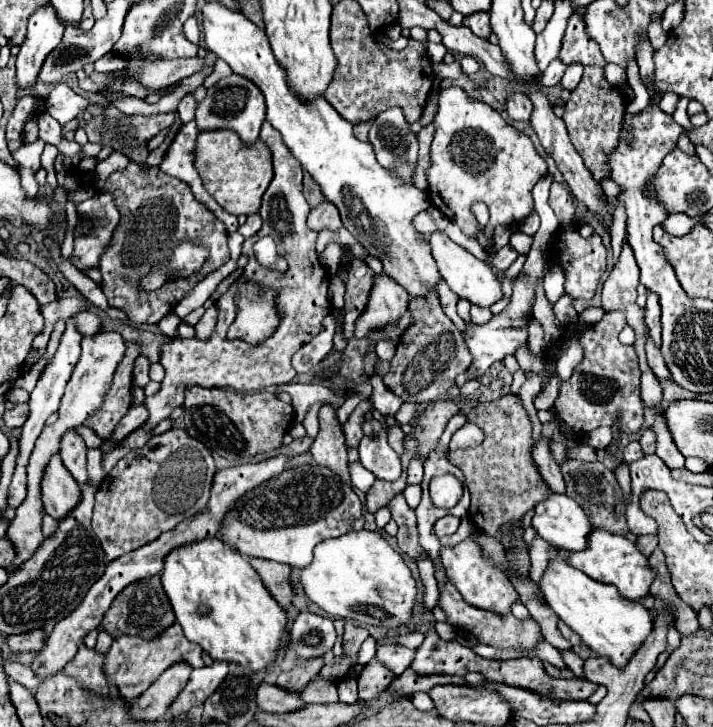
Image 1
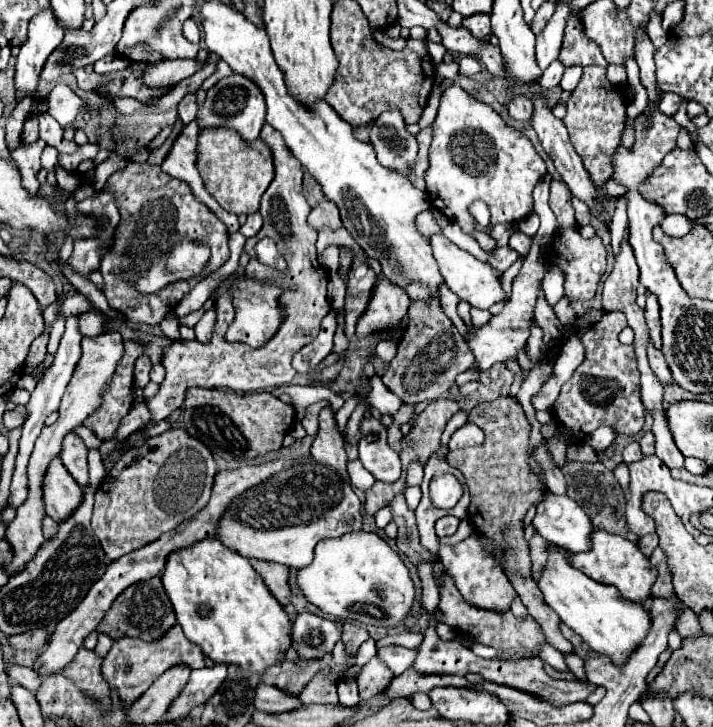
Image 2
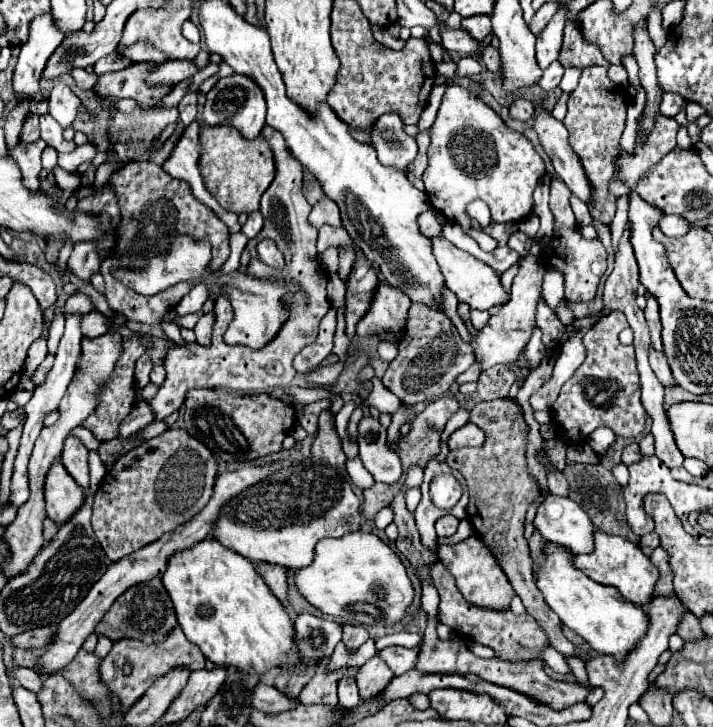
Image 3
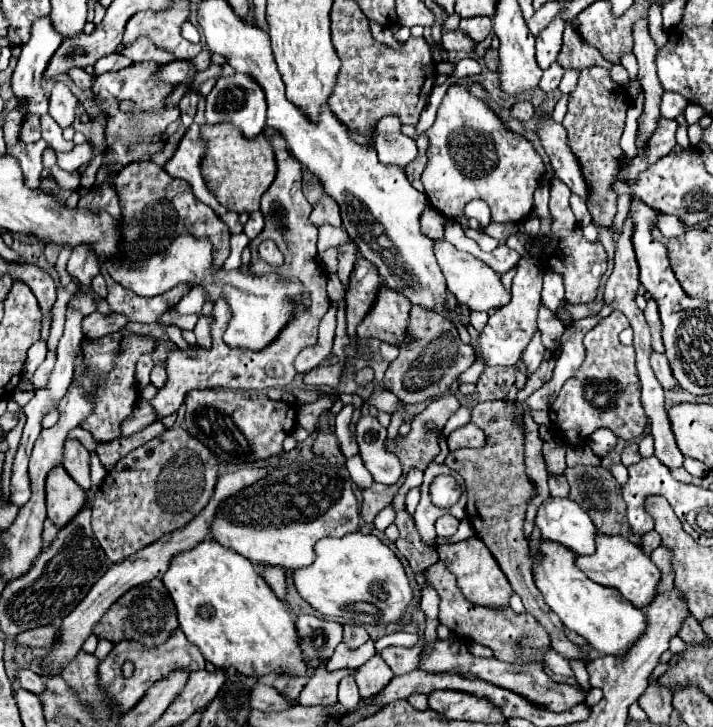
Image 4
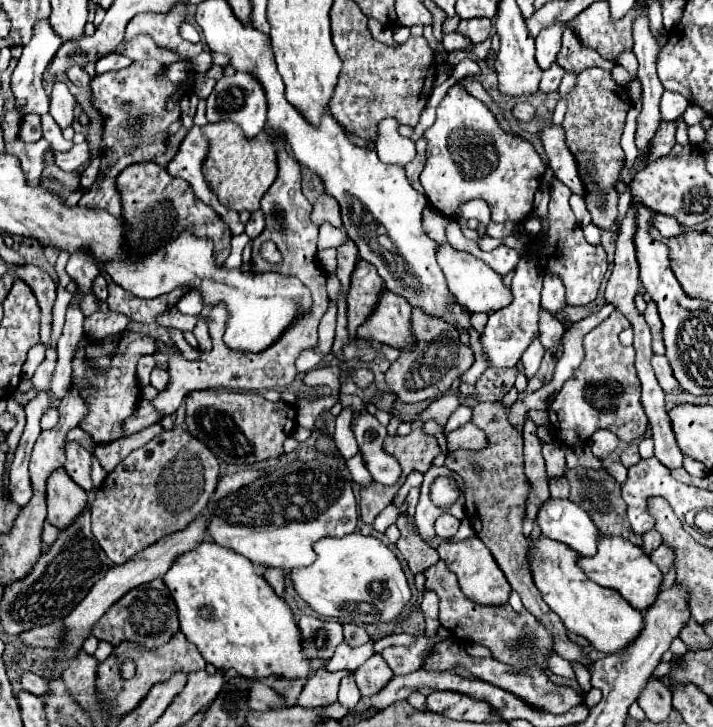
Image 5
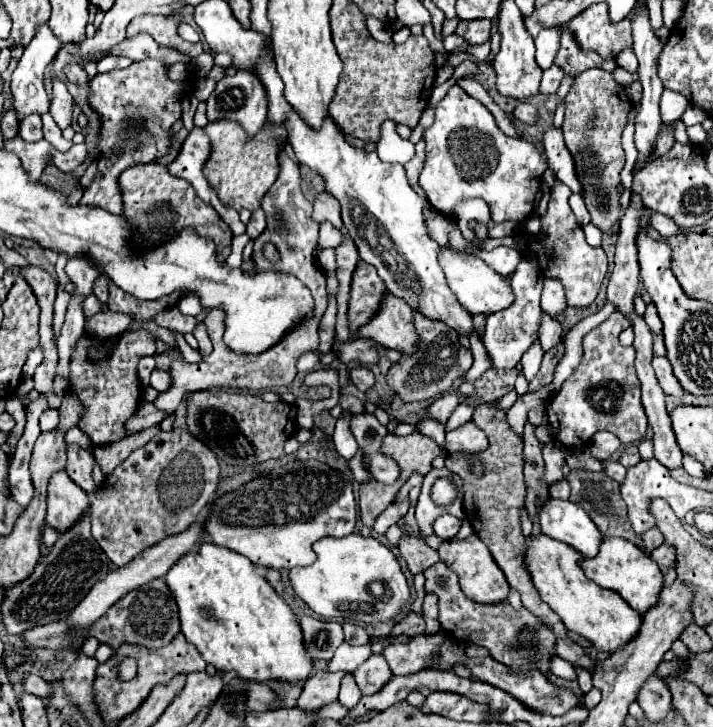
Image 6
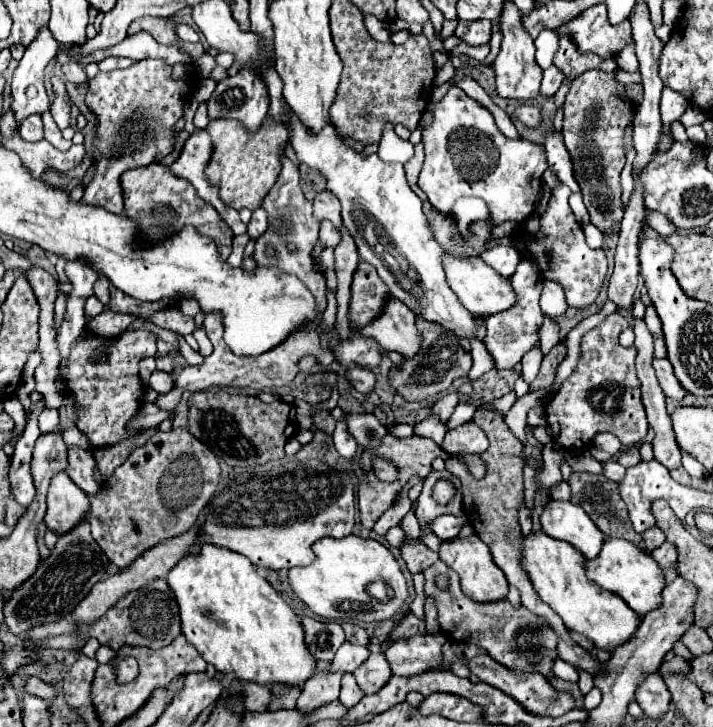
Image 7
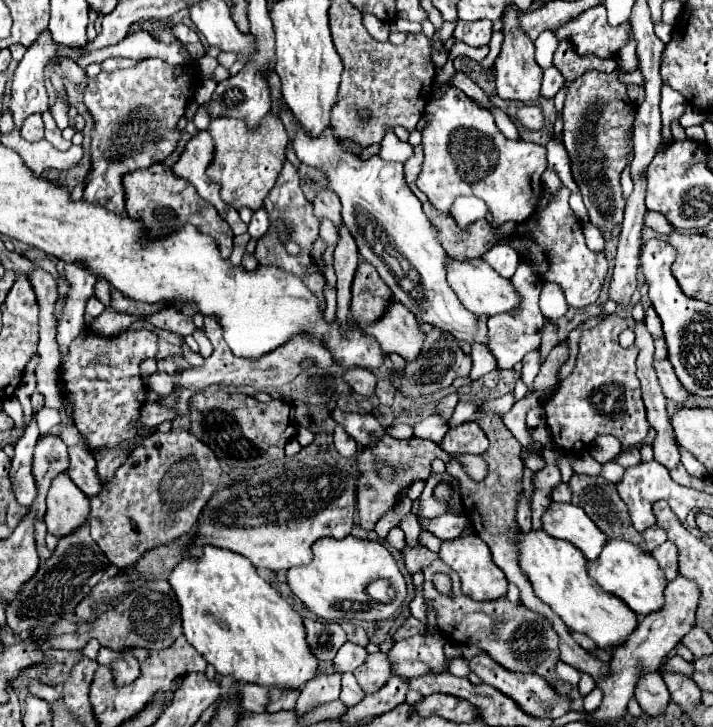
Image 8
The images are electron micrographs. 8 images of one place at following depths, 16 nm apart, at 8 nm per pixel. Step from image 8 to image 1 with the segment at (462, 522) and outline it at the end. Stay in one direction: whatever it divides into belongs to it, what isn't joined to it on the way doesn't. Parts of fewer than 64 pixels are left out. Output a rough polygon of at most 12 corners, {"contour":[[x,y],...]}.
{"contour":[[444,516],[434,524],[438,538],[456,532],[460,520]]}

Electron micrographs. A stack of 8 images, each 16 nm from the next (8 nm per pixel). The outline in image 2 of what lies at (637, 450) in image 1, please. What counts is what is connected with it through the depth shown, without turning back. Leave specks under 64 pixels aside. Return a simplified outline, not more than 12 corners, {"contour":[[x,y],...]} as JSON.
{"contour":[[632,442],[624,448],[624,464],[632,464],[642,458],[640,444]]}

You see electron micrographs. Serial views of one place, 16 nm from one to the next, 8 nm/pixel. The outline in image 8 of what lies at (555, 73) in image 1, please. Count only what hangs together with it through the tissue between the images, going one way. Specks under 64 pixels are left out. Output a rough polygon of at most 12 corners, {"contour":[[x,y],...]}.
{"contour":[[556,68],[544,70],[542,96],[554,98],[564,86]]}

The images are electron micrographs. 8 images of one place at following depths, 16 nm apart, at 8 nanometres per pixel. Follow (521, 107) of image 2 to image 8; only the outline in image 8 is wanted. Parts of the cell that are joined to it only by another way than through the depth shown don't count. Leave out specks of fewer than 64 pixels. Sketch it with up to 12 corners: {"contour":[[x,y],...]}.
{"contour":[[534,104],[520,108],[516,118],[528,130],[544,128],[544,114]]}

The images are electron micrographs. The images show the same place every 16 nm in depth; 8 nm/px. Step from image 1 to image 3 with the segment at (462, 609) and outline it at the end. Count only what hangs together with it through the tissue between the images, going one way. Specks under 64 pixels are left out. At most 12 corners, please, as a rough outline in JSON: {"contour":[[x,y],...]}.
{"contour":[[440,560],[430,580],[440,622],[506,662],[542,660],[544,628],[530,614],[466,602]]}

